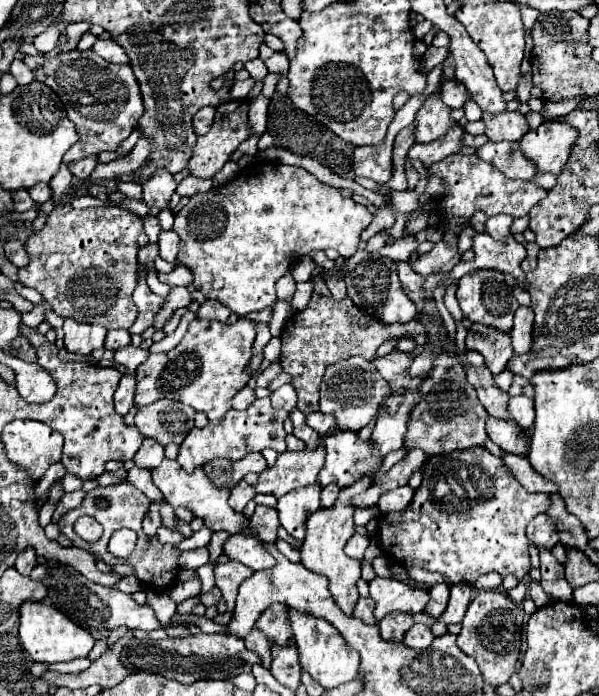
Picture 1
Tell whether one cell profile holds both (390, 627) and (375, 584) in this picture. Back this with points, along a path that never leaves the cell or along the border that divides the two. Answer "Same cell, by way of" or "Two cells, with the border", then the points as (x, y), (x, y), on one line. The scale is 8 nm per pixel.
Two cells, with the border (378, 623), (380, 621), (383, 621), (390, 613), (393, 612), (404, 612), (413, 614), (423, 612)

